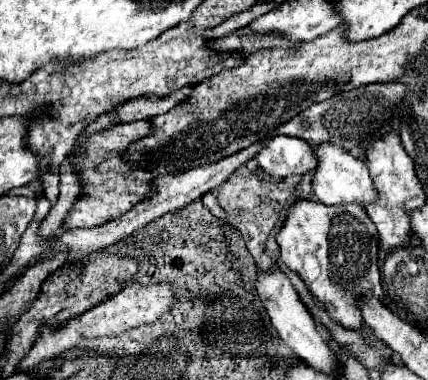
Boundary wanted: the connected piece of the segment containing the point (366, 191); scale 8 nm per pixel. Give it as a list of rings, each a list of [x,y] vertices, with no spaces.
[[[321,144],[315,148],[315,156],[319,160],[319,166],[313,176],[313,192],[317,194],[319,202],[327,206],[337,206],[337,204],[361,204],[363,208],[369,206],[369,202],[375,202],[375,186],[369,176],[367,164],[361,158],[351,156],[339,146],[333,144]]]

